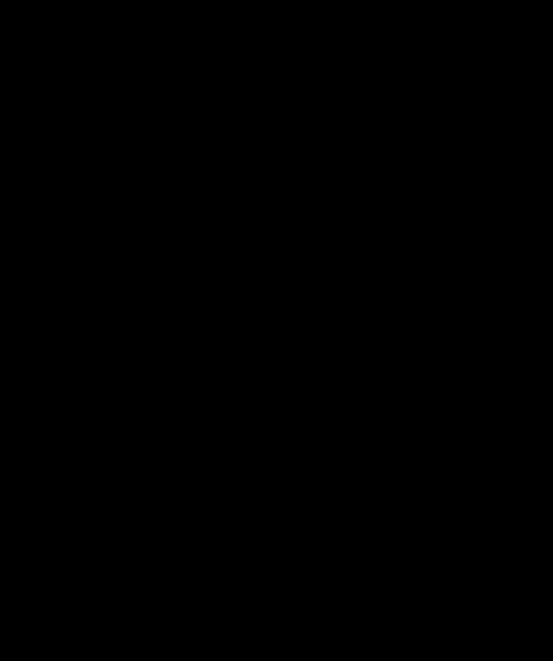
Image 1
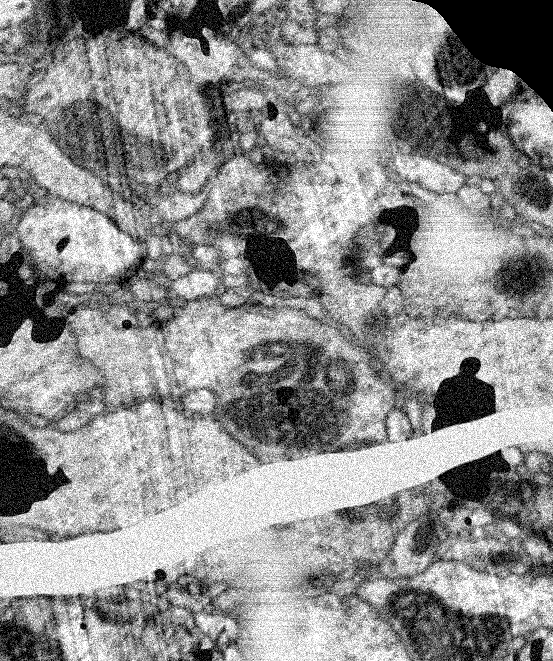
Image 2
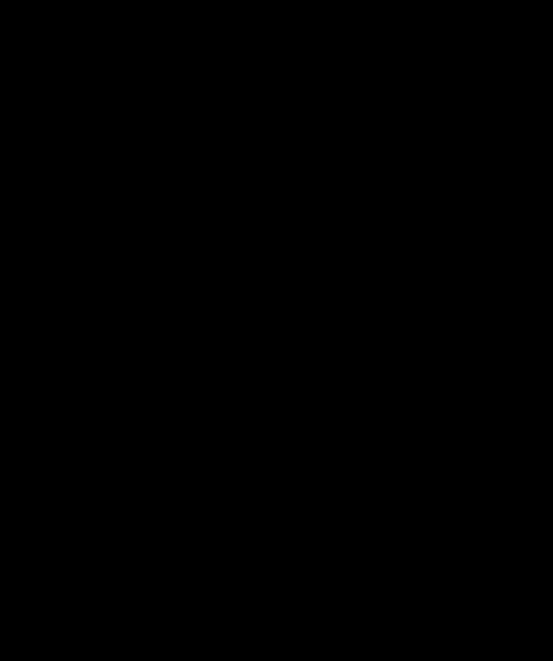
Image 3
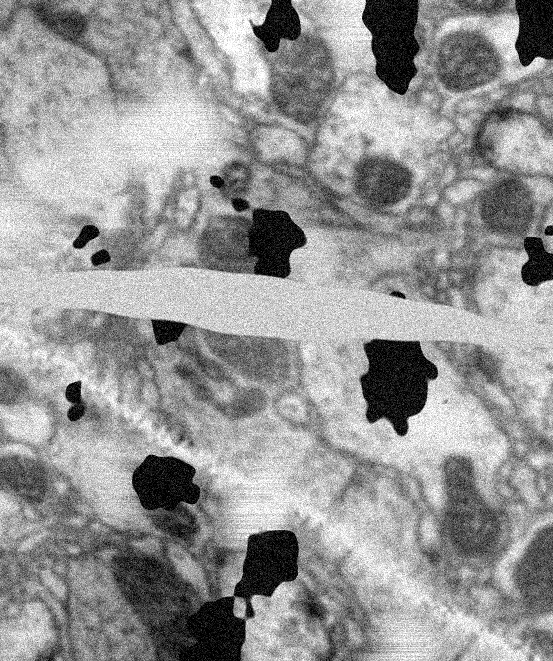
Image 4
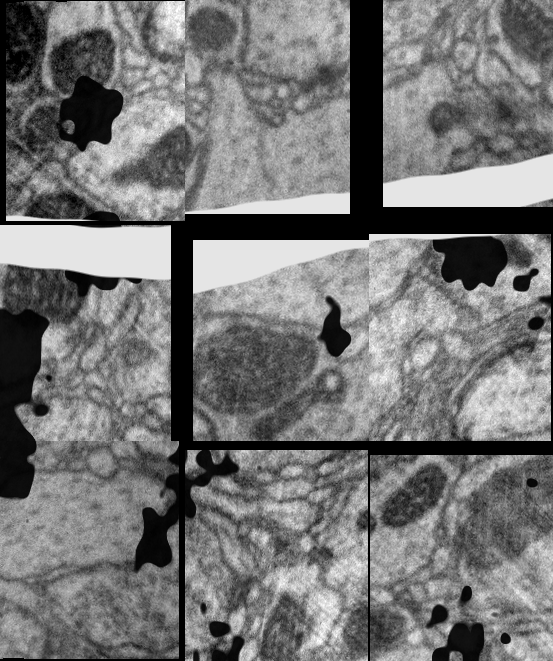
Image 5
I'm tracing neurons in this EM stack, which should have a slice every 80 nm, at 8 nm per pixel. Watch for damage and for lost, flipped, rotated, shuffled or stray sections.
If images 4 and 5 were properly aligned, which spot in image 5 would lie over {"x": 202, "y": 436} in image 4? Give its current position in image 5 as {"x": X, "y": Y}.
{"x": 356, "y": 435}

